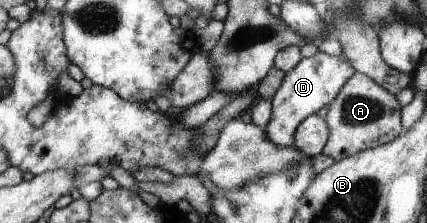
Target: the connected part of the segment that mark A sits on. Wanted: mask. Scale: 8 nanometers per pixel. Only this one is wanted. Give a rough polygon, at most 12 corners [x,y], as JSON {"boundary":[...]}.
{"boundary":[[354,72],[328,104],[338,161],[404,132],[400,105]]}

